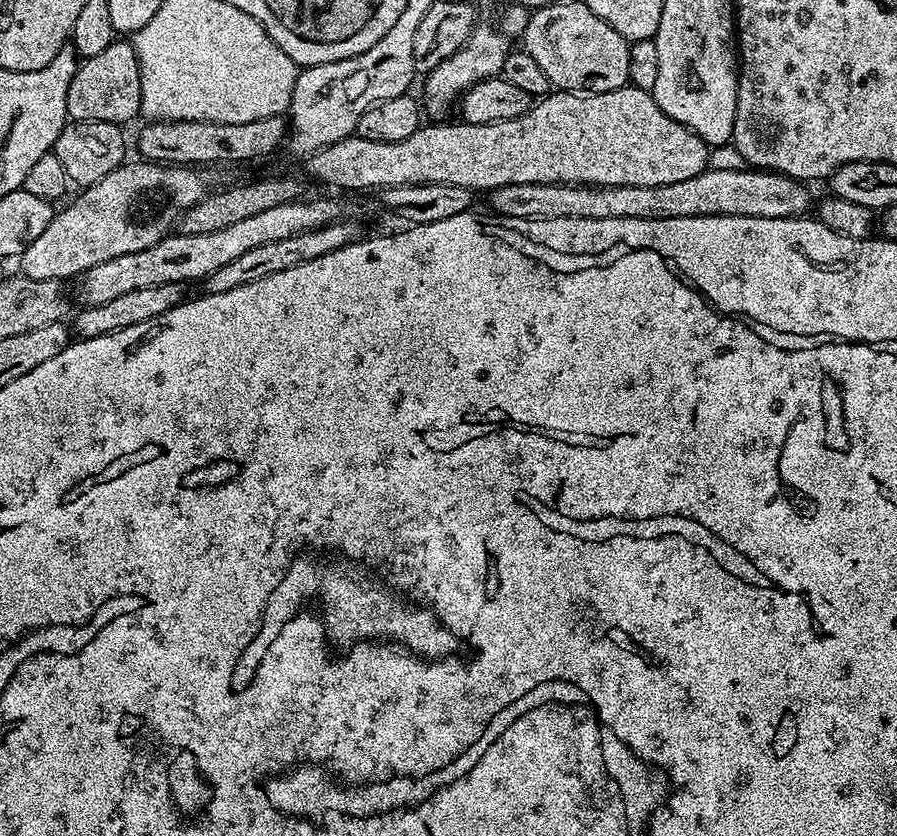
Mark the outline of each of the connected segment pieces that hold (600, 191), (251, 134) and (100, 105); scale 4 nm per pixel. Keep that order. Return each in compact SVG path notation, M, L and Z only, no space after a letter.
M745 166L738 170L714 170L707 167L702 174L686 178L686 182L670 182L666 186L593 186L590 184L511 184L498 186L487 193L493 213L506 218L549 220L550 218L682 218L683 216L749 216L750 218L797 218L812 204L809 185L781 172L753 170Z
M283 115L258 118L258 122L227 124L209 120L153 120L136 136L136 148L141 157L153 162L201 166L200 164L240 164L243 160L254 160L266 156L286 140L286 120Z
M124 38L113 39L106 50L87 57L77 67L74 78L66 94L66 110L72 120L89 120L90 122L110 122L127 125L127 120L140 116L140 67L135 43L128 44Z

